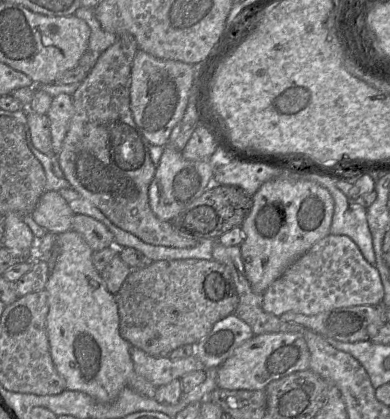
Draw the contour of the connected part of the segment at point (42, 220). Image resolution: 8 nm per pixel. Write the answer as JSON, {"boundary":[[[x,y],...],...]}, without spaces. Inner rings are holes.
{"boundary":[[[45,191],[30,214],[39,226],[53,234],[72,229],[74,213],[57,191]]]}

